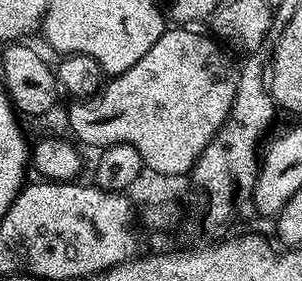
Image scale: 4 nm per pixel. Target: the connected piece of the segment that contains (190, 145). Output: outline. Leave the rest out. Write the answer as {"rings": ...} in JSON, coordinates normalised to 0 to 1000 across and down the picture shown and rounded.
{"rings":[[[619,93],[556,96],[454,235],[364,274],[318,342],[248,356],[222,399],[232,480],[311,534],[377,512],[440,520],[477,587],[533,619],[629,616],[666,534],[732,463],[772,377],[791,274],[781,231],[765,231],[695,125],[632,110],[646,107]]]}

